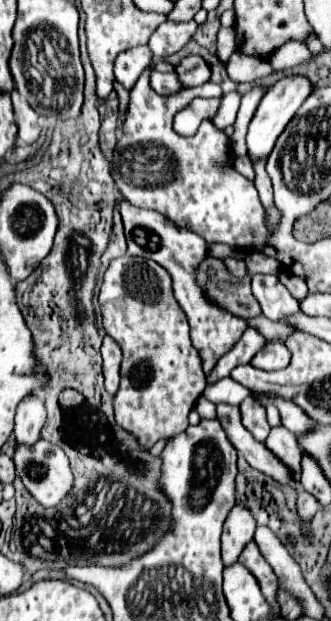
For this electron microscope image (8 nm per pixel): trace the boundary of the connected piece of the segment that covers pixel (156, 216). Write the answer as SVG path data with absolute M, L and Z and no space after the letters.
M128 201L120 203L120 215L124 221L124 229L126 229L128 255L152 259L152 261L160 263L162 267L166 267L168 273L172 275L174 297L178 299L180 307L184 309L184 313L188 317L190 337L192 337L194 347L202 355L204 373L210 373L210 369L216 365L216 361L234 347L234 343L246 331L248 323L246 323L246 319L234 317L234 315L226 313L224 309L218 309L218 305L210 305L210 301L206 301L206 297L202 297L202 289L198 289L198 281L194 281L194 269L198 269L198 261L202 261L202 257L208 257L208 249L210 249L208 243L202 237L198 237L198 233L174 225L162 213L134 207Z

